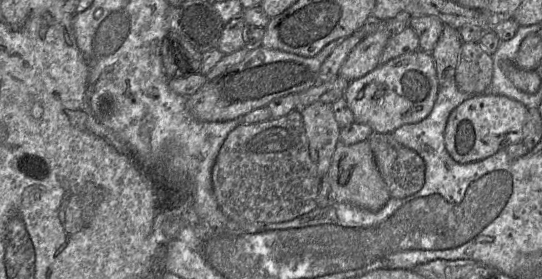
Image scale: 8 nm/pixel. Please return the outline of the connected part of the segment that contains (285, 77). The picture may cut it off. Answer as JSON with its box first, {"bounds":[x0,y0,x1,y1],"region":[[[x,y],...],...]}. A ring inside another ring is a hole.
{"bounds":[187,40,341,122],"region":[[[341,40],[327,44],[317,55],[304,57],[263,46],[248,51],[238,64],[208,80],[196,93],[187,98],[187,108],[199,121],[222,122],[242,118],[245,114],[267,106],[272,100],[298,94],[317,84],[322,63]]]}

